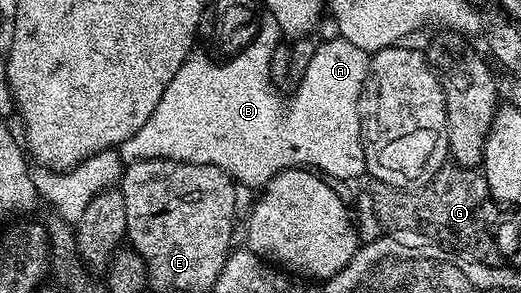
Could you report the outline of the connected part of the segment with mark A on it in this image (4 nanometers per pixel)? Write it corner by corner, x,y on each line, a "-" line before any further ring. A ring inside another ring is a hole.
334,38
316,46
313,60
301,72
303,80
295,96
281,104
281,109
288,107
291,113
279,127
281,139
275,141
273,155
288,164
283,165
283,171
301,167
314,169
332,180
355,179
367,170
363,148
365,123
359,101
369,79
370,54
348,39

